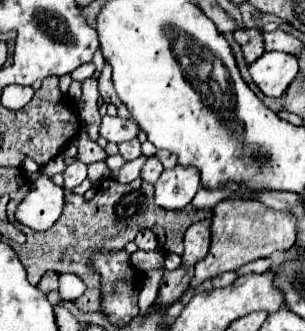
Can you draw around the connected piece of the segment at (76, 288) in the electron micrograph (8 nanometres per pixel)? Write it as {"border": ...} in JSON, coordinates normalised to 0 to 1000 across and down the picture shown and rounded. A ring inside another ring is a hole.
{"border":[[[197,834],[197,864],[190,864],[190,888],[197,906],[249,906],[256,894],[269,894],[269,882],[282,876],[275,852],[256,834]]]}

